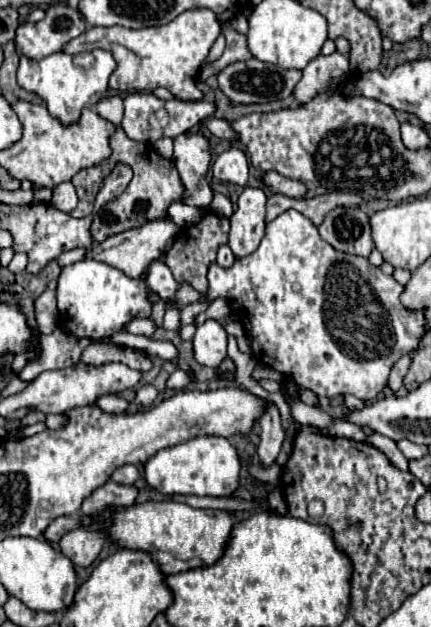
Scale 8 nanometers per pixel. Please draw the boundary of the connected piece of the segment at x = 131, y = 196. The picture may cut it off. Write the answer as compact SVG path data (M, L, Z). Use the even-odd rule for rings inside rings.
M117 127L117 131L111 135L109 145L113 149L111 157L105 159L101 165L115 165L115 163L127 163L133 169L133 181L129 183L129 187L119 195L119 205L113 203L111 205L111 213L117 219L117 225L107 225L107 227L91 227L93 229L93 237L95 241L103 241L115 233L123 233L135 227L145 225L151 219L157 217L165 217L167 215L167 207L173 201L179 201L183 195L183 185L179 179L179 173L173 165L173 161L163 159L159 153L153 151L153 147L149 143L141 143L141 141L133 141L125 135L125 131L121 127Z

